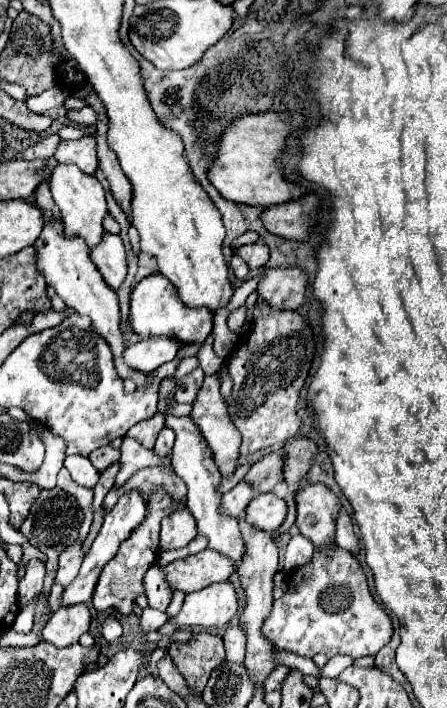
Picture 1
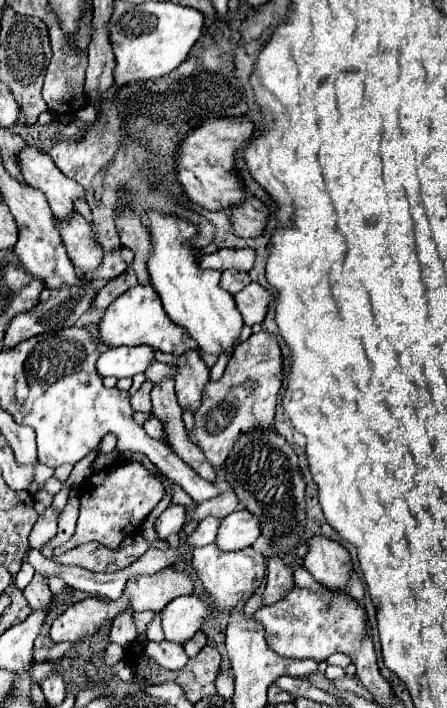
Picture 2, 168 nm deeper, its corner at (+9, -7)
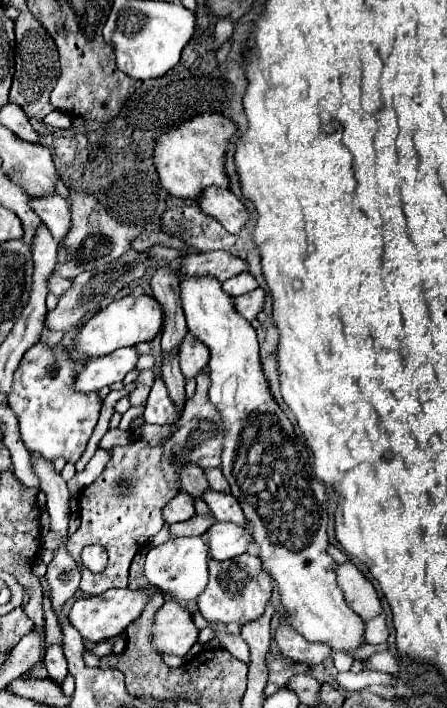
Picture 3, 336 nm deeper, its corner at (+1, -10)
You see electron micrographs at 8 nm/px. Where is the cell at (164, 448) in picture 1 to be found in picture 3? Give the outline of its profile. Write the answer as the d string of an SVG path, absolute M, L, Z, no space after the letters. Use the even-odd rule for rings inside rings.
M161 375L155 377L155 383L151 387L147 405L145 405L145 423L155 423L155 425L173 425L179 421L183 409L175 405L169 397L169 391L165 387L165 381ZM149 417L149 421L147 421Z

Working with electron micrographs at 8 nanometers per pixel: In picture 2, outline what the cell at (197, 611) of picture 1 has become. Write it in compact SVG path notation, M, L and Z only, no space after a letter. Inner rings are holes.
M189 594L171 600L171 604L167 604L167 608L163 608L161 612L165 640L183 644L197 630L201 630L201 626L211 620L213 614L213 608L203 596Z

